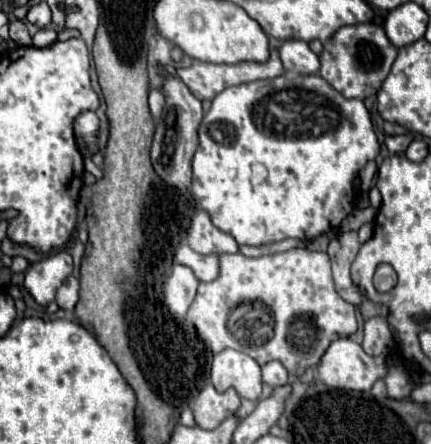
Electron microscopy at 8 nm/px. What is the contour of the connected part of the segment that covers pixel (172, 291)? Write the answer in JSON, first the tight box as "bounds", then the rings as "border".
{"bounds":[163,265,199,317],"border":[[[173,265],[173,271],[165,281],[165,291],[163,291],[165,303],[169,305],[173,315],[185,317],[191,301],[195,299],[197,287],[199,279],[195,277],[195,273],[191,273],[191,269],[187,269],[187,265]]]}

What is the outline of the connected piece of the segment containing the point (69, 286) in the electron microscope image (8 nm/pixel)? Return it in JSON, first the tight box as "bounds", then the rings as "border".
{"bounds":[57,275,79,311],"border":[[[71,275],[67,277],[67,281],[63,281],[63,285],[57,289],[57,305],[63,309],[63,311],[73,311],[75,305],[77,305],[77,293],[79,293],[79,281]]]}

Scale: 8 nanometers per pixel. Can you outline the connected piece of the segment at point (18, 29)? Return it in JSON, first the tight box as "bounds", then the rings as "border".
{"bounds":[9,21,31,45],"border":[[[11,21],[9,23],[9,35],[19,45],[31,45],[31,35],[29,35],[23,21]]]}

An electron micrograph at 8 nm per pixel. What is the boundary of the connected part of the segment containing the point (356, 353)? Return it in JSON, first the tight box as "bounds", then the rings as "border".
{"bounds":[315,339,389,391],"border":[[[337,339],[327,347],[327,353],[323,353],[319,365],[315,367],[315,379],[319,383],[325,383],[329,387],[337,387],[337,389],[347,389],[347,391],[369,391],[373,387],[373,383],[379,377],[385,377],[389,367],[389,361],[385,355],[381,357],[371,357],[367,355],[361,345],[357,345],[351,339]]]}

